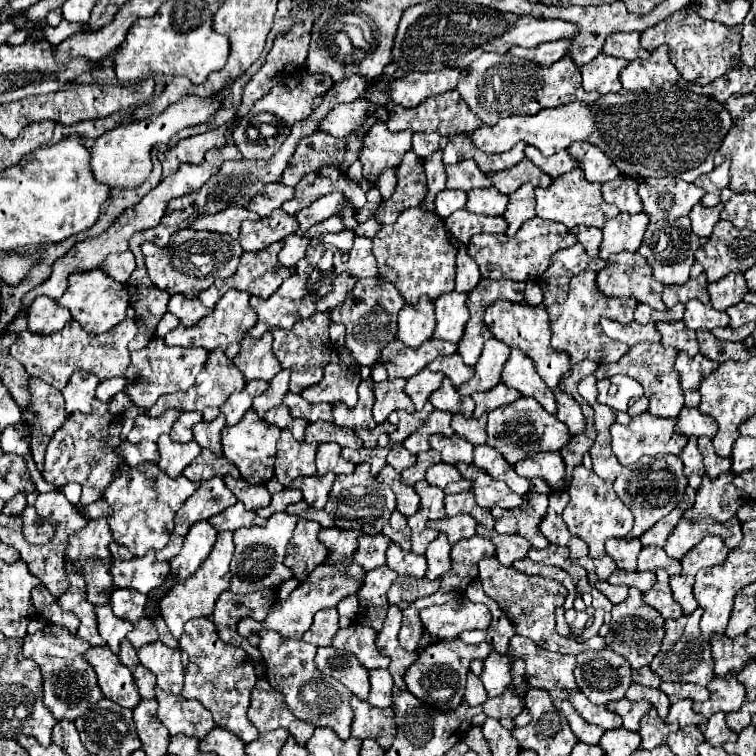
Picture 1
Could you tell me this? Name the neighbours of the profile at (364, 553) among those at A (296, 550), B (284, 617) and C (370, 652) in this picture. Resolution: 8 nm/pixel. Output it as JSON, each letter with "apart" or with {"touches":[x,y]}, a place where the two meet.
{"A":"apart","B":{"touches":[355,553]},"C":"apart"}

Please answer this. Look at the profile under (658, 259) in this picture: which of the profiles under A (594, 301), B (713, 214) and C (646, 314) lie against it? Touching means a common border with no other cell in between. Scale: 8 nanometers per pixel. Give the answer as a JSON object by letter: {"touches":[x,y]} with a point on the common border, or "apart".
{"A":"apart","B":{"touches":[692,230]},"C":"apart"}

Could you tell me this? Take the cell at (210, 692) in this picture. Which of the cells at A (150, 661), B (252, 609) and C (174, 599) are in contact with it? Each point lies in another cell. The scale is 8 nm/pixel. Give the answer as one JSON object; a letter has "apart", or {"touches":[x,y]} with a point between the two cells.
{"A":{"touches":[183,681]},"B":{"touches":[231,644]},"C":{"touches":[191,619]}}

